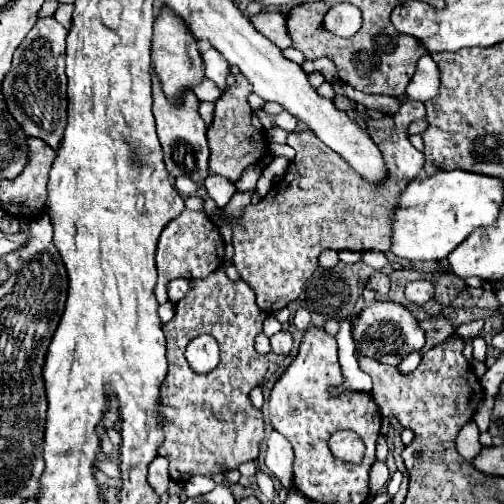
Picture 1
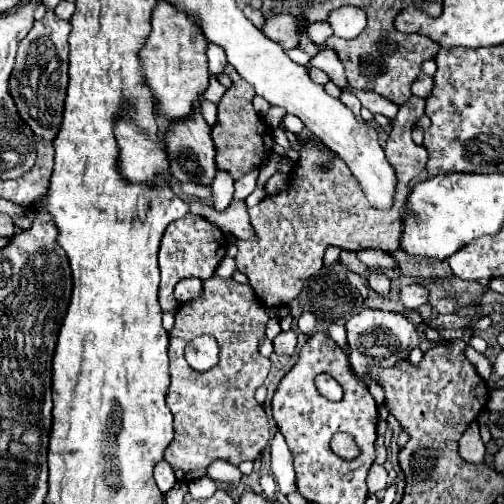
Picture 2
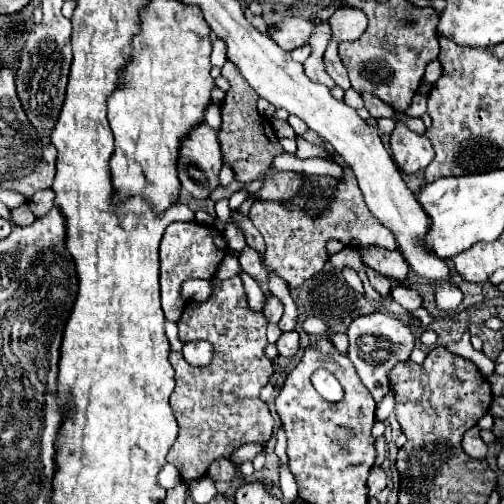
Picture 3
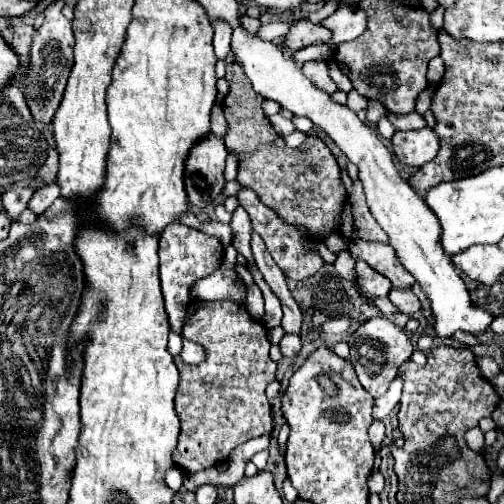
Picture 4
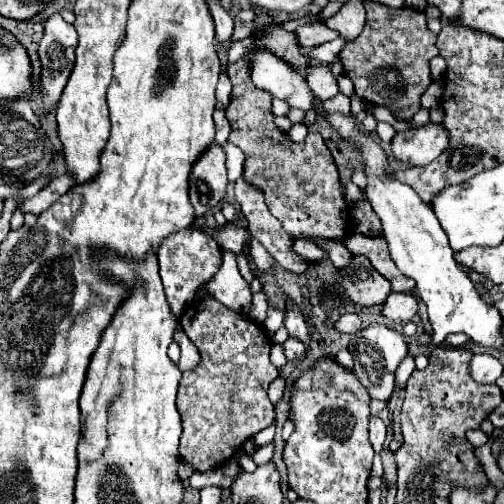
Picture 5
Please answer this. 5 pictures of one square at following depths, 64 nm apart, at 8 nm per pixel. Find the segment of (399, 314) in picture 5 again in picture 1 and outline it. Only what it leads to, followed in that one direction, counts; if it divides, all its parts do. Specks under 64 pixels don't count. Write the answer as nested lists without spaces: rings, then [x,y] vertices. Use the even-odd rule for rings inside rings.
[[[416,280],[406,286],[406,300],[412,304],[426,304],[434,296],[434,288],[428,280]]]

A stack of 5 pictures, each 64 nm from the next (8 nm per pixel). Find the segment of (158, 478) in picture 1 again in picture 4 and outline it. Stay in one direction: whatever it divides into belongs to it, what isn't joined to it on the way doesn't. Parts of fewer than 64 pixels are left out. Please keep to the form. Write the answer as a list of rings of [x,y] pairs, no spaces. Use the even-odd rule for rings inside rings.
[[[172,468],[168,474],[166,474],[166,484],[174,490],[174,492],[178,492],[180,490],[180,486],[182,486],[182,472],[180,472],[180,468]]]

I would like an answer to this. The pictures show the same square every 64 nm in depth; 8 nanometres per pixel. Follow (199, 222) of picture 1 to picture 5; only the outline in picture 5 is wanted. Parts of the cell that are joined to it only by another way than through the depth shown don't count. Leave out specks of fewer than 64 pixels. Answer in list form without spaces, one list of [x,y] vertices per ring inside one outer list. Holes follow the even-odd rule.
[[[186,228],[184,232],[178,232],[176,236],[168,236],[168,240],[164,240],[158,252],[158,264],[164,282],[164,292],[168,296],[168,302],[172,304],[172,312],[180,316],[184,306],[196,298],[196,290],[200,288],[200,284],[210,280],[220,270],[222,248],[206,232],[198,228]],[[178,326],[178,330],[174,332],[174,342],[176,342],[176,344],[180,346],[180,350],[182,350],[182,358],[180,358],[178,368],[180,368],[182,372],[194,370],[194,368],[198,366],[198,362],[200,362],[200,354],[198,354],[198,348],[184,336],[184,332],[180,330],[180,326]]]

